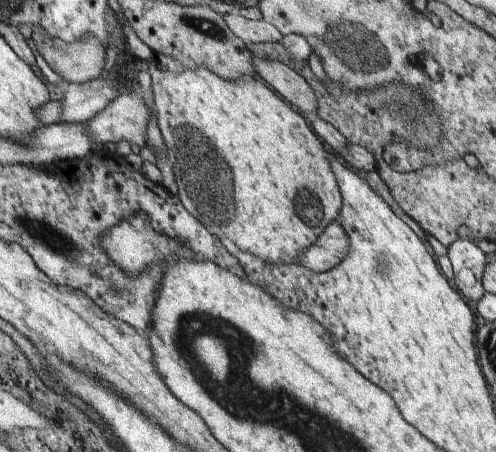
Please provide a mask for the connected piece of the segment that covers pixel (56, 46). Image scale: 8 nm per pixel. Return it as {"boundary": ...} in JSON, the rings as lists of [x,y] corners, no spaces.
{"boundary":[[[42,26],[32,27],[32,39],[41,53],[56,73],[69,83],[87,83],[93,78],[99,77],[105,66],[105,46],[95,36],[89,33],[84,39],[67,41],[57,37],[52,37]]]}

